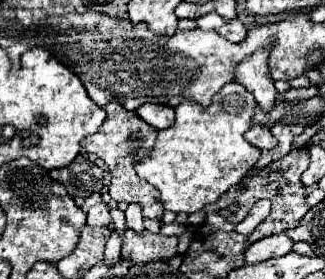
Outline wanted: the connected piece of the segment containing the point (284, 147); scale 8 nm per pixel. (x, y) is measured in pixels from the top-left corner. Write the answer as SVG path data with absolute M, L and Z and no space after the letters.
M277 122L277 124L271 128L271 134L279 140L279 144L277 144L273 150L263 150L263 152L261 152L261 158L257 160L257 166L255 166L253 170L263 168L263 166L267 166L267 164L273 162L273 160L281 160L281 158L291 150L293 138L295 138L297 134L301 134L301 132L303 132L303 126L299 126L299 124Z

